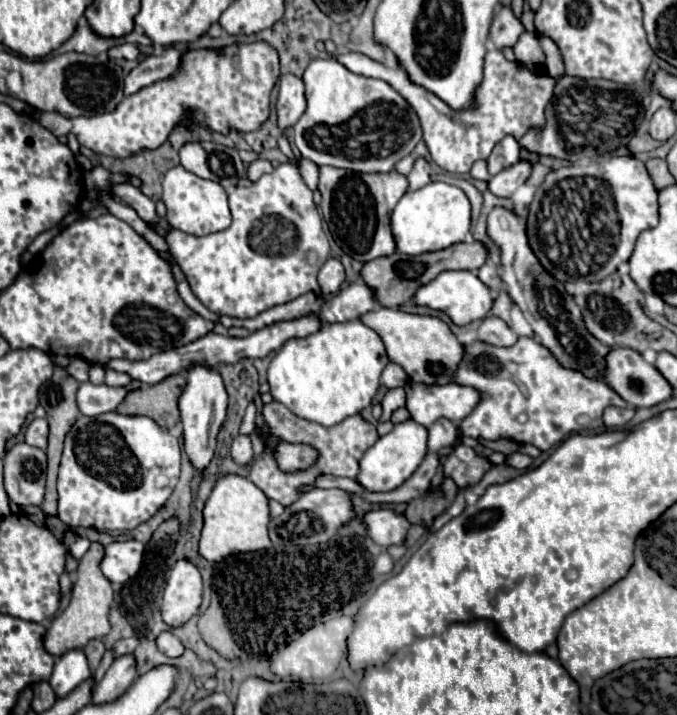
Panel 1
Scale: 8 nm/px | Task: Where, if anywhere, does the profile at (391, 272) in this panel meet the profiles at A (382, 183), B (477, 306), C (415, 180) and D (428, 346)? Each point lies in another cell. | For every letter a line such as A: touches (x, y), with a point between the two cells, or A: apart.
A: touches (379, 256)
B: touches (428, 282)
C: apart
D: touches (390, 306)

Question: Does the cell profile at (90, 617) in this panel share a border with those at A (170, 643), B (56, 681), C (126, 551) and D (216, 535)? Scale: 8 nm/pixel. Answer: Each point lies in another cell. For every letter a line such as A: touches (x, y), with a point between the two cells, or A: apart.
A: apart
B: touches (69, 650)
C: touches (101, 569)
D: apart

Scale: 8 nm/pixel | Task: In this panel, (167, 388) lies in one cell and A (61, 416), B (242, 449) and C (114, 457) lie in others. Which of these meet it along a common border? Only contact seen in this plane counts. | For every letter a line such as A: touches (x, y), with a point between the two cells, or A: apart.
A: apart
B: apart
C: touches (137, 414)

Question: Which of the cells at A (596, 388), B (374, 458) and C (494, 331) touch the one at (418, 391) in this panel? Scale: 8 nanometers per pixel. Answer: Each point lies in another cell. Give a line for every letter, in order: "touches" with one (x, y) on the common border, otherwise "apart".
A: touches (477, 403)
B: touches (418, 422)
C: apart

